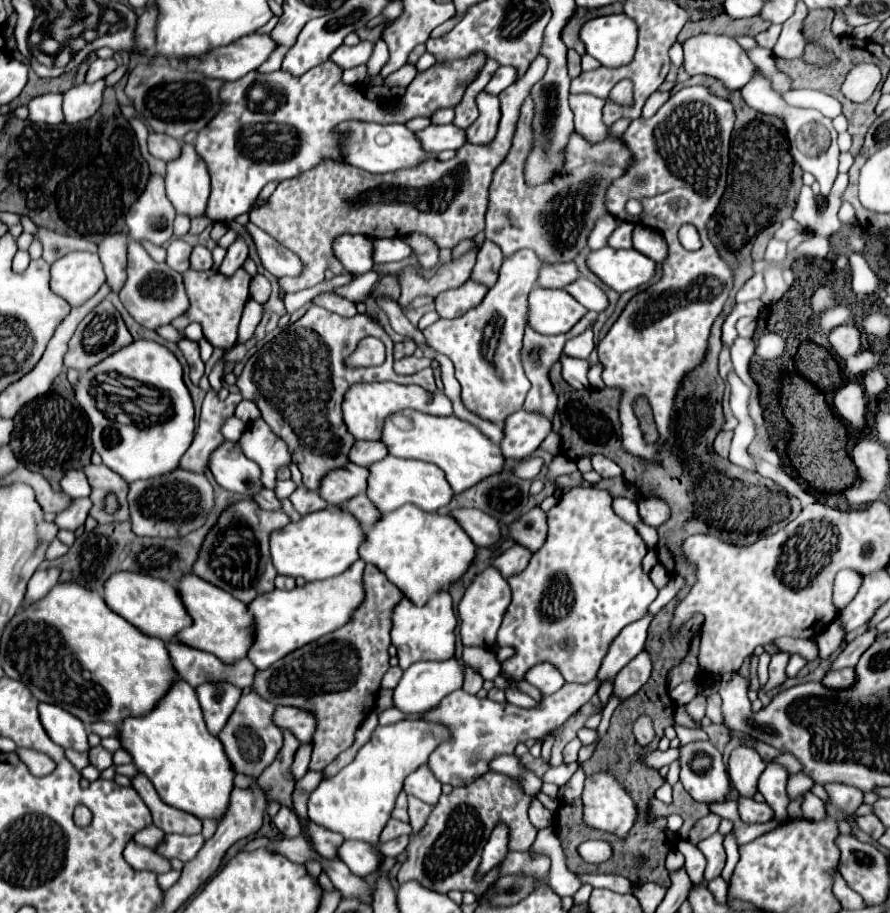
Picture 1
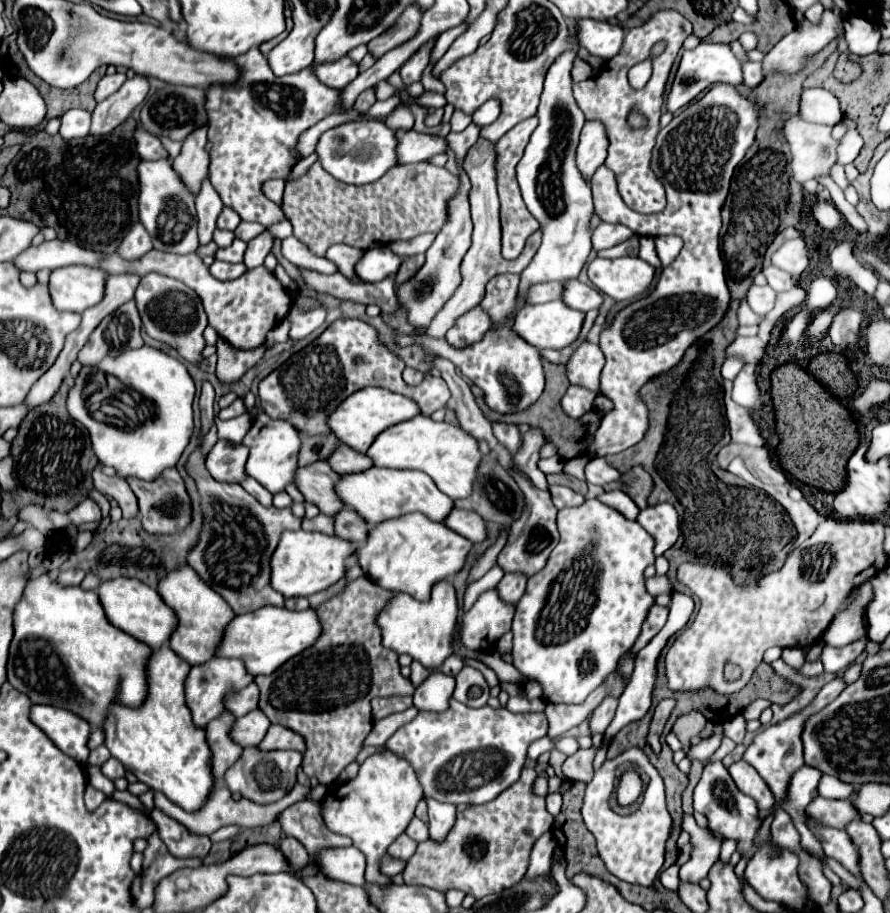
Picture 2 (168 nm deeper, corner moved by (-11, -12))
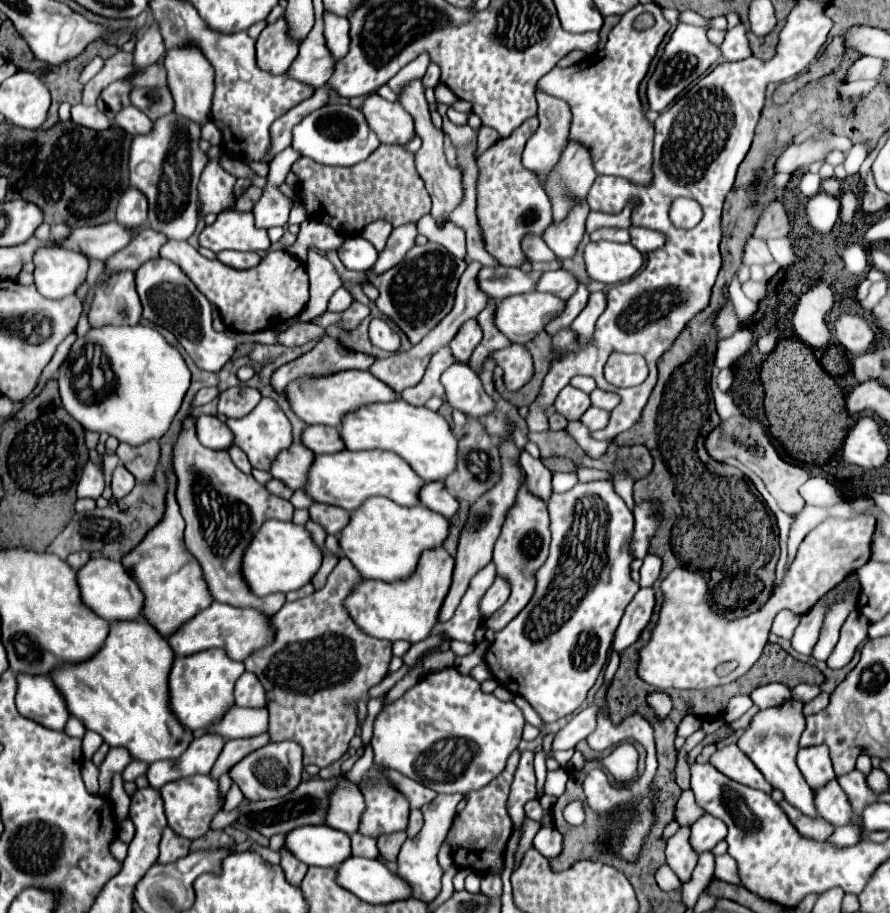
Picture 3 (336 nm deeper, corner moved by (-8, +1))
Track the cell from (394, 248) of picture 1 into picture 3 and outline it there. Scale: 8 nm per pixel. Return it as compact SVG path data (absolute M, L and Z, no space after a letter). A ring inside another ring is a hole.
M348 236L344 240L344 244L340 246L340 250L336 250L336 252L338 252L340 262L348 270L356 270L356 272L364 272L364 270L372 268L372 264L378 258L376 248L362 236Z

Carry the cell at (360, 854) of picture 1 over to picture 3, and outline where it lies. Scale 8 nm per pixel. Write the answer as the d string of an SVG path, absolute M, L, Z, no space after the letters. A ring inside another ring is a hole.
M304 826L286 834L284 846L306 866L338 866L350 856L350 836L330 826Z

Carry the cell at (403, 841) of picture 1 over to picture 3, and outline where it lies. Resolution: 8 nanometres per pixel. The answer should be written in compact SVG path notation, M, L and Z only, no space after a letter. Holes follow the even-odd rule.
M358 832L350 836L352 840L352 856L362 856L362 858L378 858L378 848L376 848L376 838L370 836L360 836Z

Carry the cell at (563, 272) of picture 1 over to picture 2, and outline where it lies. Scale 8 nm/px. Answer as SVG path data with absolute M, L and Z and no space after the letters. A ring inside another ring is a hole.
M551 281L551 283L541 283L541 285L533 285L529 289L529 303L547 303L547 301L555 301L563 297L563 281Z

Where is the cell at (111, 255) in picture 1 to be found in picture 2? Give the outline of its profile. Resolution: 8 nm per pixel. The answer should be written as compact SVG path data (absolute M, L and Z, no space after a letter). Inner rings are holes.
M135 223L131 227L131 231L127 233L127 237L121 241L117 253L127 259L127 261L137 261L141 259L149 249L151 249L151 239L149 239L149 233L145 231L145 227L141 223Z

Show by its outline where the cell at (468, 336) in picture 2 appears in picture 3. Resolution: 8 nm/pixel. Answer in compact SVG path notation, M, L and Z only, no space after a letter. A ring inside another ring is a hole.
M468 320L460 332L456 334L456 338L450 342L450 348L452 348L452 354L454 358L462 364L462 362L468 362L474 348L480 344L482 340L482 330L480 326L476 324L476 320Z

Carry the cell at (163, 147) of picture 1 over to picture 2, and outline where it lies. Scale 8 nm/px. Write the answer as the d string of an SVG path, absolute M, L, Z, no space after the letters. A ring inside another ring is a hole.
M137 129L135 139L137 139L137 151L139 151L141 159L157 161L157 159L167 159L169 157L169 153L167 153L167 149L163 149L161 141L155 135L147 133L145 129Z

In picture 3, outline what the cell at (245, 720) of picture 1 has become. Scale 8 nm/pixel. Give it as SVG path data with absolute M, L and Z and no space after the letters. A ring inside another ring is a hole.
M276 742L266 744L240 760L232 770L230 778L240 786L242 794L248 800L268 800L268 798L280 798L292 792L302 780L302 752L300 744L296 742Z

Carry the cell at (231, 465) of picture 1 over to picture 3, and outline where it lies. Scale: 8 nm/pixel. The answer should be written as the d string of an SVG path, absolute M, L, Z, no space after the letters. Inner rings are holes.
M198 416L196 436L206 448L212 450L228 450L234 442L230 428L224 422L220 422L216 416Z

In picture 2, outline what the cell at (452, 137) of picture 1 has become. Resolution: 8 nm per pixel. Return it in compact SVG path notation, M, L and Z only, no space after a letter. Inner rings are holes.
M397 131L397 157L399 163L423 163L439 153L447 153L449 145L445 137L425 135L417 131Z

